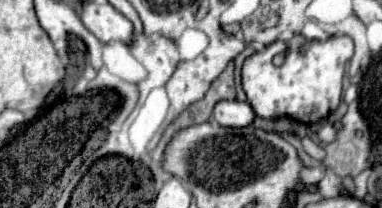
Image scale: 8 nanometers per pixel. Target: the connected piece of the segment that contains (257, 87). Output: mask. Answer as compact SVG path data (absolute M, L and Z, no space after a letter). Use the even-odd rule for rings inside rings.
M294 36L288 42L274 42L246 58L242 66L242 88L260 118L290 116L310 126L320 118L330 116L342 102L344 68L352 54L354 42L348 36L334 36L324 42L310 42L302 40L302 36ZM276 54L284 56L282 66L274 64Z

